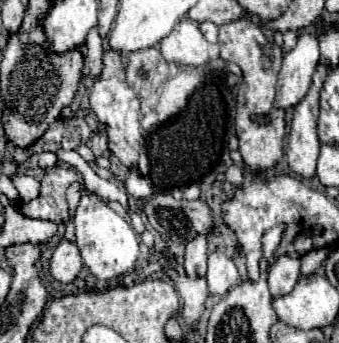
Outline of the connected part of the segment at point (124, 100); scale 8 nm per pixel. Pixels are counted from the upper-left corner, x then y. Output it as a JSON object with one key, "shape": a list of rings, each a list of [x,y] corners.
{"shape":[[[103,56],[103,74],[99,80],[95,80],[91,88],[91,108],[97,114],[99,122],[107,128],[109,138],[109,150],[119,158],[123,166],[129,170],[137,170],[139,162],[139,138],[141,138],[141,126],[139,126],[139,98],[125,82],[125,68],[121,62],[121,56]]]}

